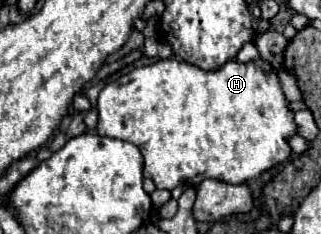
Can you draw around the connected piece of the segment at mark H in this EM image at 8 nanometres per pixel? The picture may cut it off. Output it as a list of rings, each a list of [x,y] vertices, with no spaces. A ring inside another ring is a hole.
[[[173,57],[169,59],[159,59],[151,65],[143,65],[143,67],[137,67],[133,71],[129,71],[127,75],[123,75],[121,79],[109,83],[103,87],[103,91],[99,93],[99,103],[97,103],[97,111],[99,111],[99,127],[97,127],[97,133],[99,135],[107,135],[107,137],[115,137],[115,139],[121,139],[121,141],[129,141],[133,145],[139,147],[143,159],[145,159],[145,167],[143,167],[143,175],[145,177],[151,177],[157,185],[157,189],[175,189],[183,183],[197,183],[199,179],[225,179],[227,183],[245,183],[247,179],[253,179],[253,177],[259,177],[263,171],[283,163],[289,155],[291,155],[291,145],[289,145],[289,139],[293,135],[297,135],[297,123],[295,123],[295,111],[289,107],[289,101],[285,99],[285,93],[281,89],[281,83],[279,83],[279,77],[271,65],[271,61],[267,61],[267,67],[263,63],[255,63],[255,61],[249,61],[249,63],[239,63],[239,61],[227,61],[221,69],[215,69],[215,71],[203,71],[201,67],[193,65],[193,63],[187,63],[187,61],[177,61]]]

